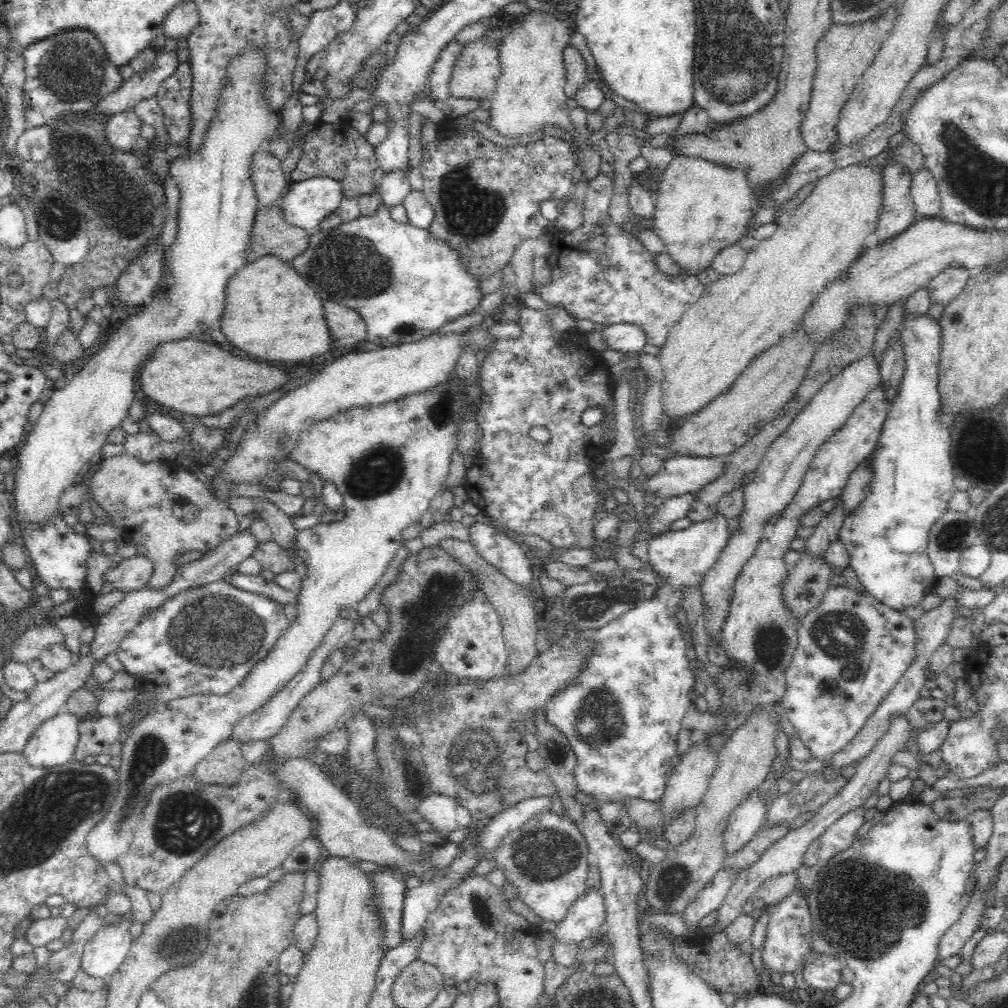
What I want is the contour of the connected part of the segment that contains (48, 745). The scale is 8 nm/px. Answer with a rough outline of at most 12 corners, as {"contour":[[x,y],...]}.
{"contour":[[63,709],[32,732],[33,767],[73,761],[79,718]]}

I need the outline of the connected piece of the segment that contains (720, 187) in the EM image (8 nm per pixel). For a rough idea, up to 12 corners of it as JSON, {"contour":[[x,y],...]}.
{"contour":[[676,155],[652,229],[696,276],[745,235],[744,171]]}

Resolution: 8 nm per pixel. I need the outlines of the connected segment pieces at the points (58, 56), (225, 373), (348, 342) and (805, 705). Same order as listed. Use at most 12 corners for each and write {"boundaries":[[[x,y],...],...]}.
{"boundaries":[[[102,41],[23,48],[25,120],[90,112],[122,86]],[[160,344],[147,398],[201,417],[289,380],[289,367],[210,346]],[[324,300],[323,311],[336,347],[367,338],[354,308]],[[846,586],[804,616],[780,705],[816,760],[916,656],[915,620]]]}

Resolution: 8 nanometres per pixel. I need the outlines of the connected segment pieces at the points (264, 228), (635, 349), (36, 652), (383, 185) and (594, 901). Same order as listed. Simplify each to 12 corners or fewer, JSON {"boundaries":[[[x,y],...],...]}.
{"boundaries":[[[278,203],[254,215],[243,252],[252,262],[274,255],[290,262],[310,232],[287,223]],[[616,323],[600,332],[608,350],[640,354],[646,335],[636,324]],[[51,623],[27,627],[11,646],[14,661],[38,659],[62,632]],[[413,171],[383,174],[378,194],[390,210],[403,204],[413,187]],[[587,888],[552,931],[562,944],[604,934],[600,888]]]}

